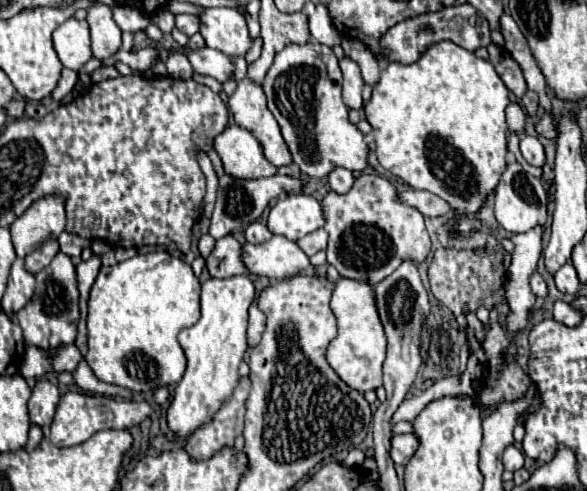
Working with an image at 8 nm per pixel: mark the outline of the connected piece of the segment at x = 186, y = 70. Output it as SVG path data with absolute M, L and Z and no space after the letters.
M183 53L169 55L165 61L165 67L167 67L169 75L175 79L191 79L193 77L193 67Z

